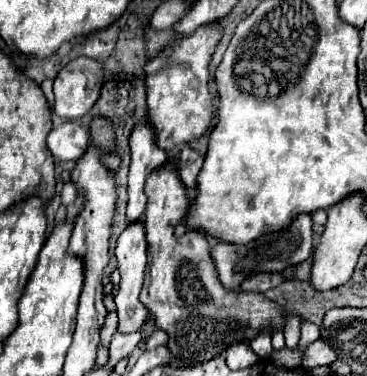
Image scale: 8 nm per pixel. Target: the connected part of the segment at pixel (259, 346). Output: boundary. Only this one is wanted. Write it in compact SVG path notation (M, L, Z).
M261 333L257 339L251 341L251 349L257 353L257 357L267 359L267 357L273 353L273 347L271 347L271 335L269 335L269 333Z

